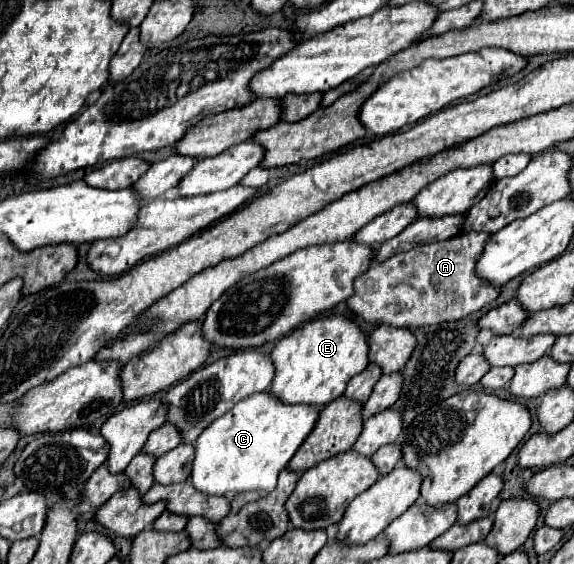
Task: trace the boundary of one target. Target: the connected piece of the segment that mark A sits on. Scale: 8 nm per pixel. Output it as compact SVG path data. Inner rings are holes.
M467 233L393 255L387 261L369 267L365 275L355 279L355 293L347 299L347 309L367 323L391 327L435 325L443 321L457 321L479 311L499 295L499 289L481 283L475 275L475 259L487 239L487 233Z

